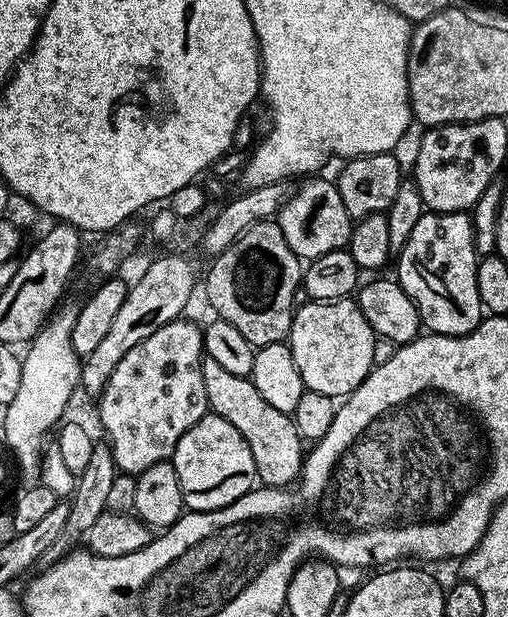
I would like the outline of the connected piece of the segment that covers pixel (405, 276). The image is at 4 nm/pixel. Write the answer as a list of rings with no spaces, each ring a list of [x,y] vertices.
[[[426,211],[416,221],[412,234],[408,241],[397,252],[398,272],[396,278],[398,284],[412,297],[412,301],[418,310],[418,316],[422,319],[422,326],[427,332],[435,335],[468,335],[478,328],[478,324],[484,318],[484,308],[480,301],[480,289],[476,289],[476,269],[480,256],[474,248],[474,230],[469,214],[464,211],[456,213],[436,213]]]

